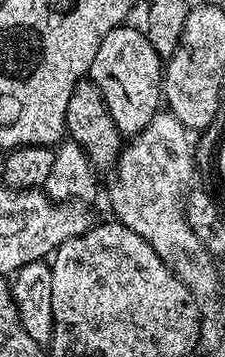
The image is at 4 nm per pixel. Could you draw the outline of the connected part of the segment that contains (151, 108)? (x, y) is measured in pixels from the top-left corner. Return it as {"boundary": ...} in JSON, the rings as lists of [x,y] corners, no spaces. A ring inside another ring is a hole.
{"boundary":[[[122,25],[111,29],[91,61],[88,78],[103,93],[103,101],[111,113],[111,121],[121,130],[122,136],[132,137],[143,129],[157,114],[163,103],[163,61],[151,49],[140,26]],[[158,106],[158,107],[157,107]]]}

